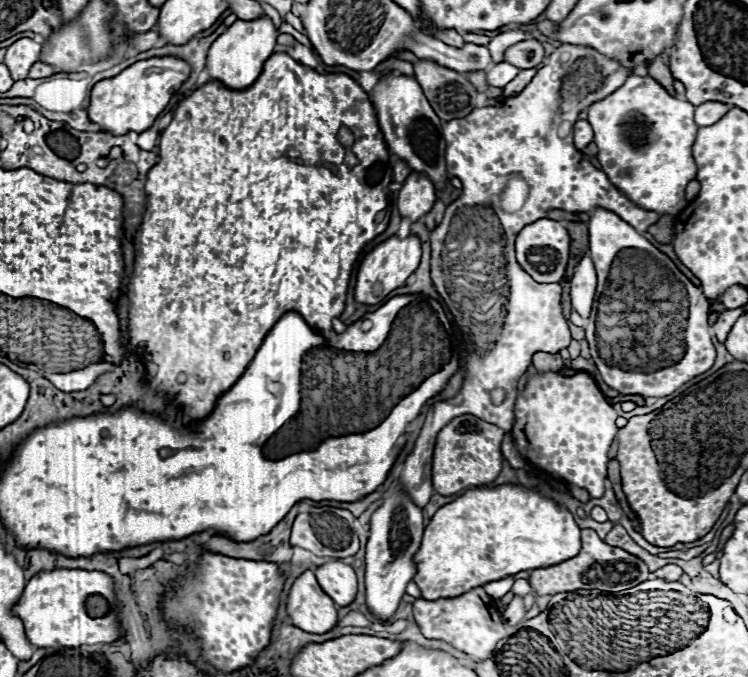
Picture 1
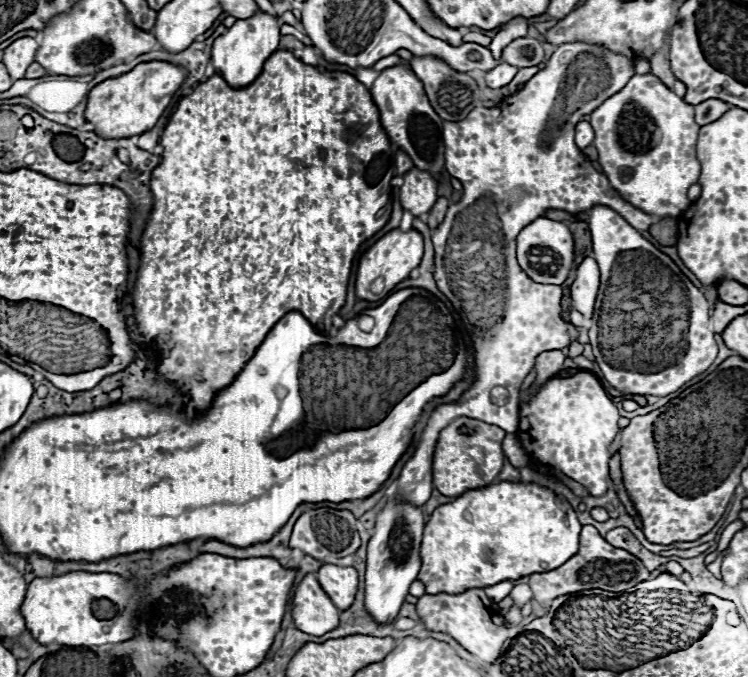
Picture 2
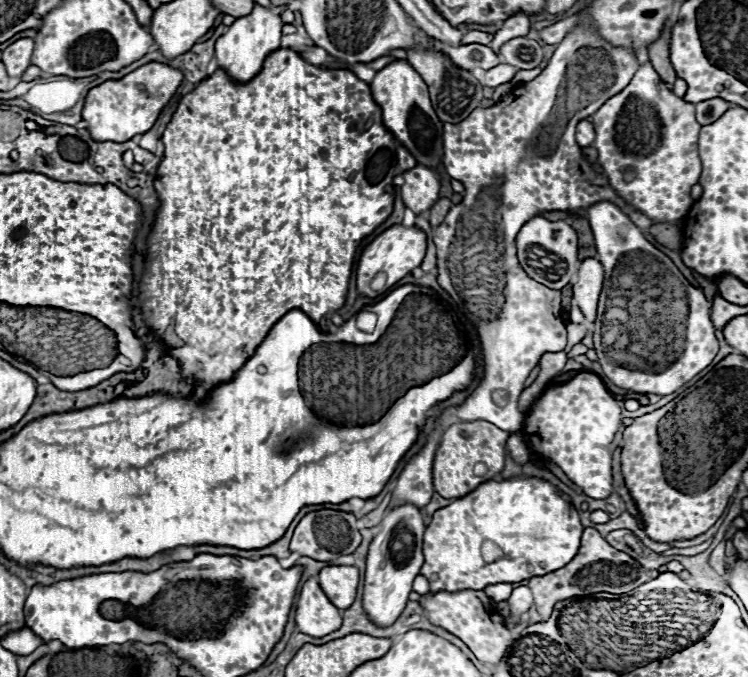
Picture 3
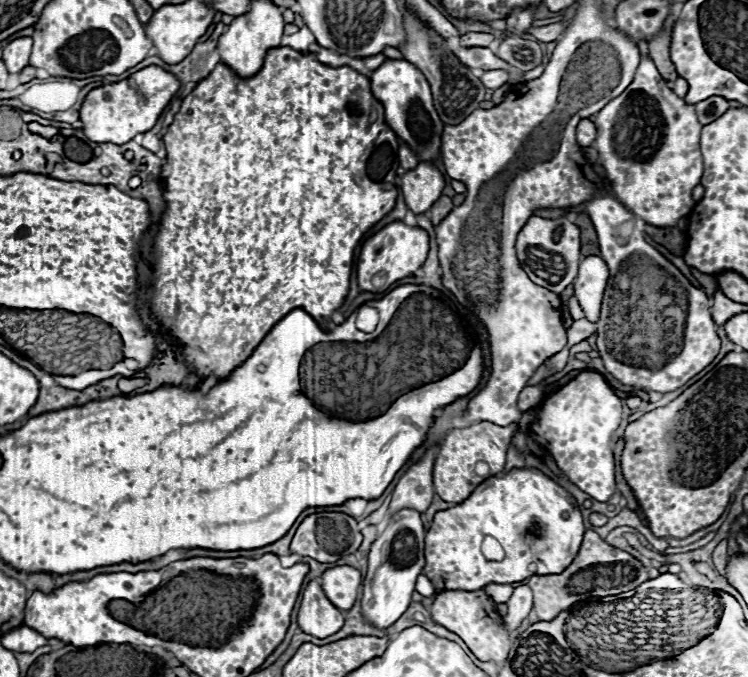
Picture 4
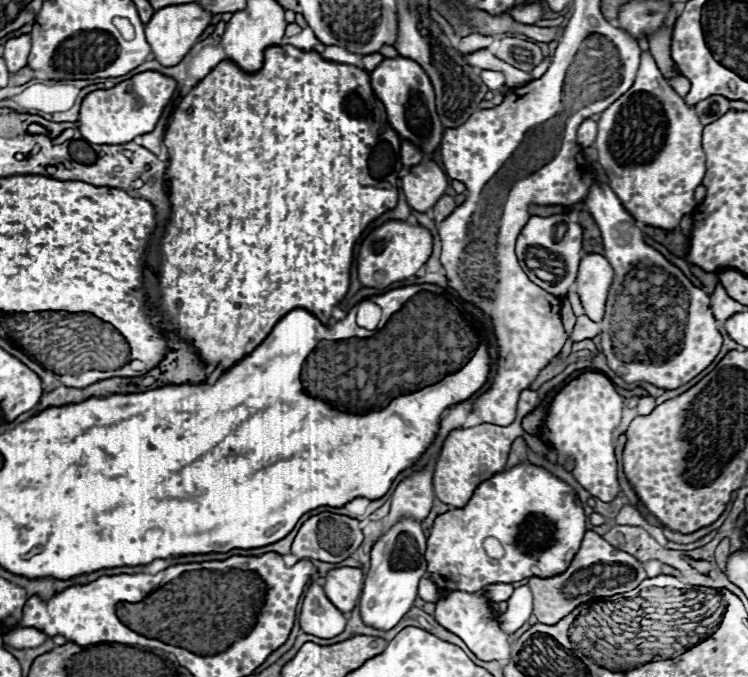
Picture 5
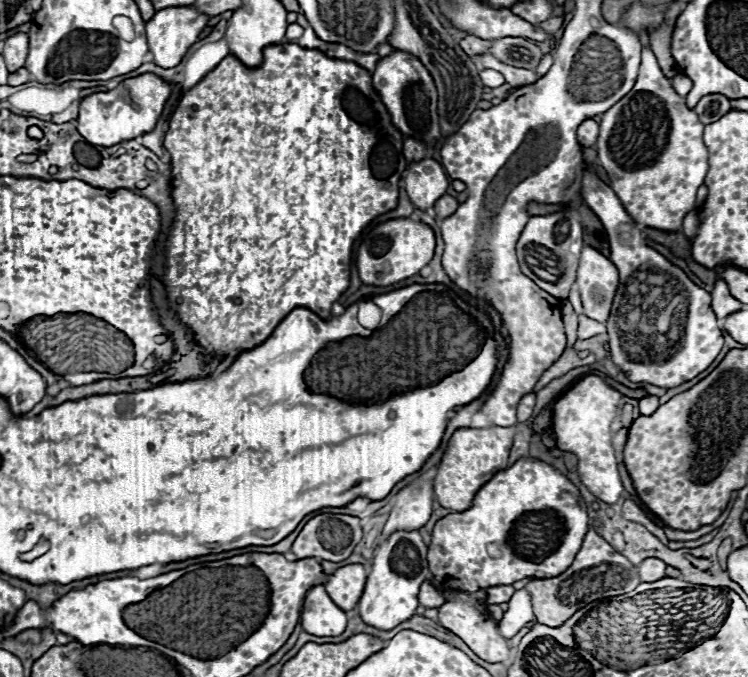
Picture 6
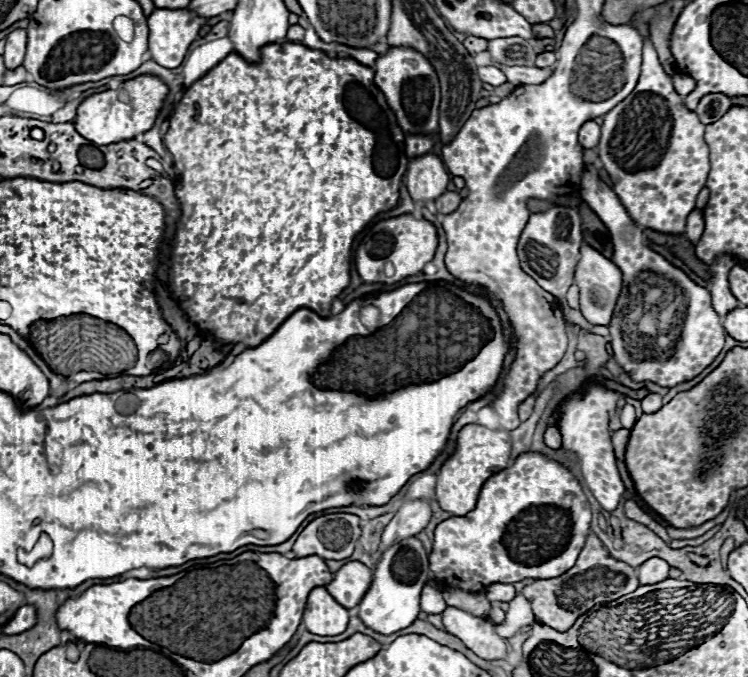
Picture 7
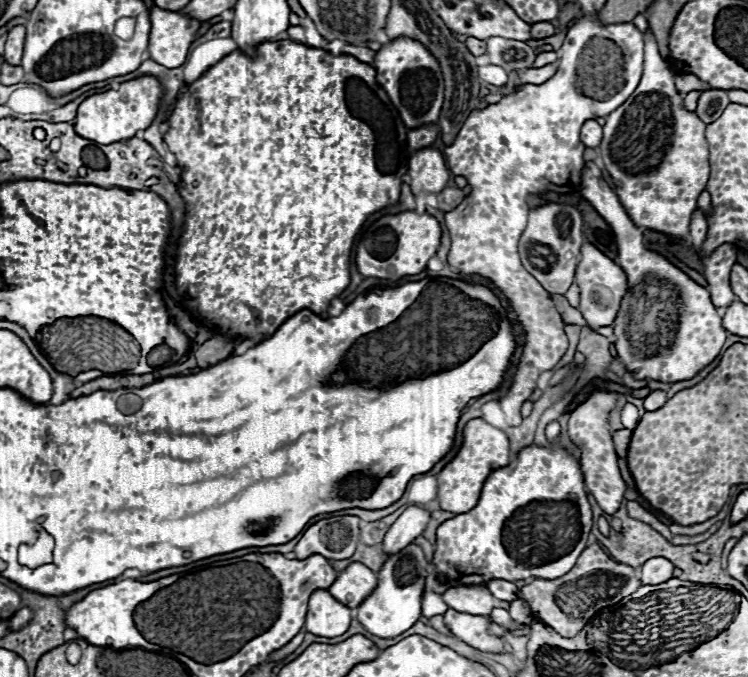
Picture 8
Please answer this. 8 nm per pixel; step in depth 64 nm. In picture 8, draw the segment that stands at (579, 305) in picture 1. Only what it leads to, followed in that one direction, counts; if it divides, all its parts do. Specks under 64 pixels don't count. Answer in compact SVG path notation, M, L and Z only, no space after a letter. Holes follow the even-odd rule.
M584 242L582 244L582 260L576 268L576 284L580 286L580 306L578 310L584 314L586 322L590 328L602 328L602 326L610 326L616 318L616 312L620 308L620 300L626 294L626 274L624 270L614 264L606 254L602 254L598 248L594 248L592 244Z

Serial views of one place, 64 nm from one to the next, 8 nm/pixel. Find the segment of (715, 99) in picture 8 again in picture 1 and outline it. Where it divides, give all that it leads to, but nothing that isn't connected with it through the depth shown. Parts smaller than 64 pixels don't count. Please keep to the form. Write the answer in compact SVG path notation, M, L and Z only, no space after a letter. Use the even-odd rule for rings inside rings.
M706 102L706 104L696 106L694 120L696 120L698 126L712 126L712 124L716 124L728 110L730 110L728 104L722 104L722 102Z

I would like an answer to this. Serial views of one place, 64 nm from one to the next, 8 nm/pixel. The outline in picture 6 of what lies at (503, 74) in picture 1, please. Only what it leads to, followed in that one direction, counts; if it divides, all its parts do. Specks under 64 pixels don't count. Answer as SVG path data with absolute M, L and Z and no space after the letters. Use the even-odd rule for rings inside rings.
M482 70L480 78L482 78L484 86L488 86L488 88L498 88L498 86L504 84L504 76L496 70Z

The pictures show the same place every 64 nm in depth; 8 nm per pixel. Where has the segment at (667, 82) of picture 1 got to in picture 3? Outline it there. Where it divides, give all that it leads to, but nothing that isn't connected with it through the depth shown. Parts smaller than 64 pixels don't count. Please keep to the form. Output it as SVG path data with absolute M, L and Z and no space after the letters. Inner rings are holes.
M668 22L668 26L664 28L664 32L662 32L662 36L650 46L650 50L648 50L648 54L650 54L650 64L652 64L652 68L660 74L660 78L664 80L664 82L668 82L668 84L674 84L674 80L676 80L676 72L674 72L674 68L672 68L672 64L670 64L670 54L668 54L668 44L670 44L670 22Z

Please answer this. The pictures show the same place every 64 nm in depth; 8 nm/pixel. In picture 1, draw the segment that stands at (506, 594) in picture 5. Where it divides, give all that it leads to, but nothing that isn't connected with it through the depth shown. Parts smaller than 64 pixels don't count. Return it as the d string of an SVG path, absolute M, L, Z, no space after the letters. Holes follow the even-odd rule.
M506 576L504 580L494 580L492 584L484 584L484 590L492 596L492 598L502 598L514 584L514 576Z

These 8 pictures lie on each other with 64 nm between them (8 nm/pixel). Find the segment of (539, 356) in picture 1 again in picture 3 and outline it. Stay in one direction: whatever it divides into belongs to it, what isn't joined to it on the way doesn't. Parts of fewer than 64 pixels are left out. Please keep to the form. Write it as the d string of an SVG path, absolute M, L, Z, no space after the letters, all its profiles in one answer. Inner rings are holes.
M548 352L540 358L538 366L540 366L540 374L538 378L534 380L532 386L524 388L524 398L532 398L532 402L542 394L542 390L546 388L546 384L556 376L560 374L560 370L564 368L566 364L566 352Z

